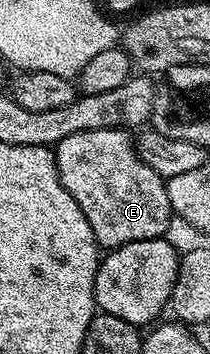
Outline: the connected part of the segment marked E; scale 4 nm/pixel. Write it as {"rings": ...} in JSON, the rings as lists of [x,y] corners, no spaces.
{"rings":[[[126,128],[77,131],[53,149],[65,191],[77,199],[77,207],[89,219],[95,242],[107,251],[125,243],[163,237],[173,222],[166,180],[142,160],[136,142],[127,133]]]}

